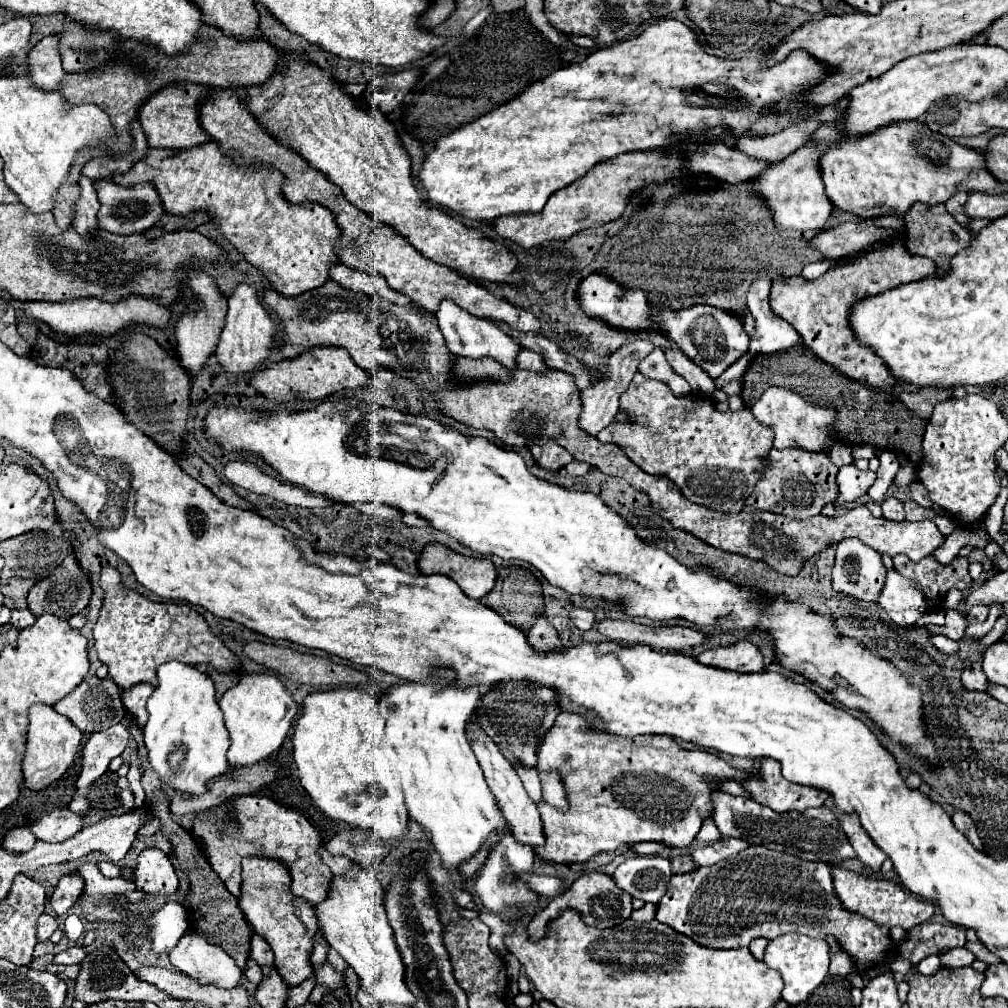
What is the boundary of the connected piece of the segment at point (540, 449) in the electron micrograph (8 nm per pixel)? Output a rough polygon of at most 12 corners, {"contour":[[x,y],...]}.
{"contour":[[557,440],[531,446],[535,462],[559,470],[573,456]]}

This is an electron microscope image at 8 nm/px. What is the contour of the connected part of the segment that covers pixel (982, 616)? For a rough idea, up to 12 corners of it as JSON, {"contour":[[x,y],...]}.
{"contour":[[975,604],[967,614],[969,622],[983,622],[989,606]]}

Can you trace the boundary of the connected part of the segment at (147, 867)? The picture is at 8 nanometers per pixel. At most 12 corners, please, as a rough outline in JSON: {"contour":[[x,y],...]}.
{"contour":[[145,848],[133,882],[149,894],[173,894],[177,876],[169,856]]}

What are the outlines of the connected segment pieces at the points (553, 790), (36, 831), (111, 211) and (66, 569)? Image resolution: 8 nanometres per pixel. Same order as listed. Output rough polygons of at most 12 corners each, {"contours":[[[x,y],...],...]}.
{"contours":[[[555,774],[541,776],[543,798],[567,808],[563,784]],[[57,808],[31,824],[39,840],[59,842],[75,836],[83,814]],[[97,180],[99,222],[143,234],[165,214],[157,188]],[[69,554],[27,596],[35,616],[63,620],[91,600],[89,574]]]}

